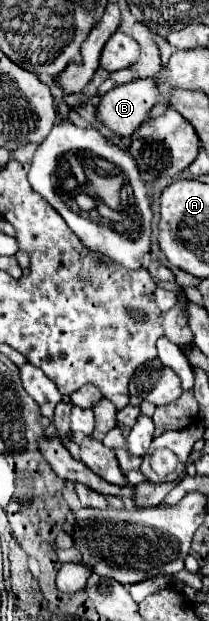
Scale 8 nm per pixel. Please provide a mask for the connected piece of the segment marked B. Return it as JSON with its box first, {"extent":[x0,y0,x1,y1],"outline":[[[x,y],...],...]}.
{"extent":[96,77,158,137],"outline":[[[154,77],[136,79],[108,91],[98,105],[96,117],[120,137],[132,135],[138,125],[148,121],[150,109],[158,101],[158,85]]]}

